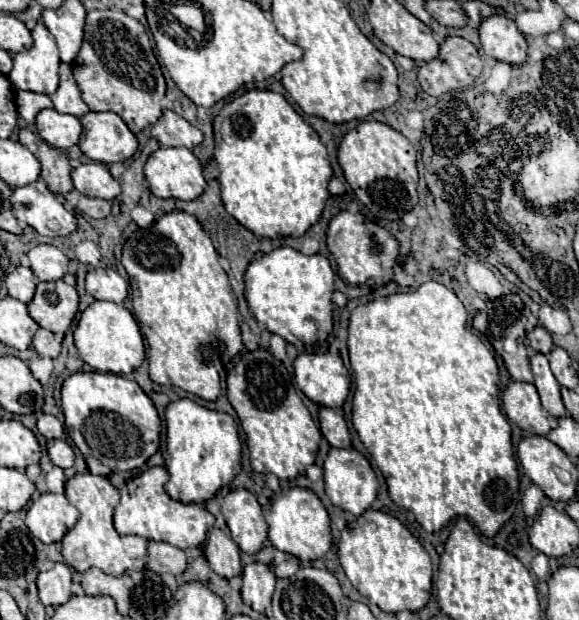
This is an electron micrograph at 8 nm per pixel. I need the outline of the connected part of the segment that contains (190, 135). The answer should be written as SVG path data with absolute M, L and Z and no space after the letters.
M164 110L164 116L150 128L150 134L160 142L160 146L184 146L190 150L204 138L196 126L172 110Z

